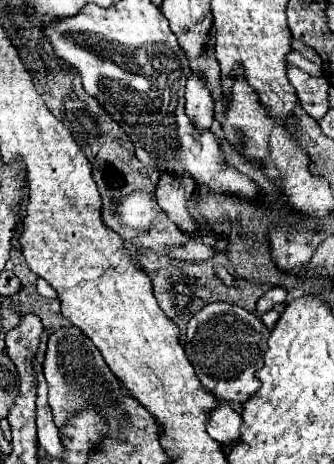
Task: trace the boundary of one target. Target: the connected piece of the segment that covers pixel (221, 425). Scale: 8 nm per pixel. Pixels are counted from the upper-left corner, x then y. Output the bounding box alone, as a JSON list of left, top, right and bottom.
[207,404,243,446]

